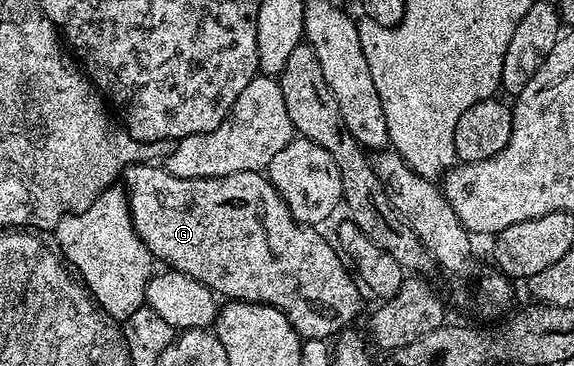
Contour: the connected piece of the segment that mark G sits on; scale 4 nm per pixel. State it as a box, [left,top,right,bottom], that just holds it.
[123,164,363,339]

